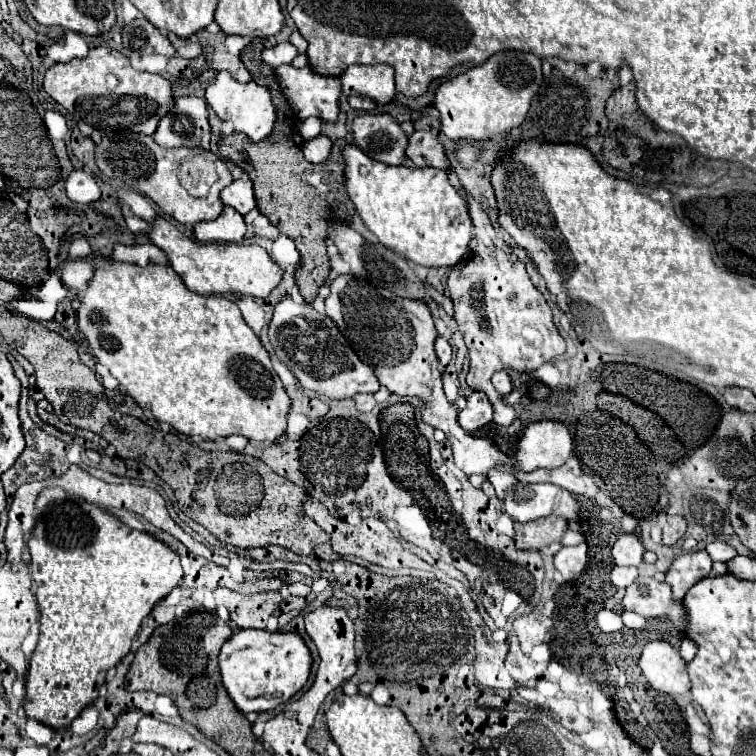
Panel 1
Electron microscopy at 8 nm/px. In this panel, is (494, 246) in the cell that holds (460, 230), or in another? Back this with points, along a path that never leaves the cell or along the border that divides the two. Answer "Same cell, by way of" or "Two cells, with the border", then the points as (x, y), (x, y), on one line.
Two cells, with the border (449, 270), (452, 267), (456, 267), (464, 258), (471, 241), (471, 228), (473, 225), (465, 199)

